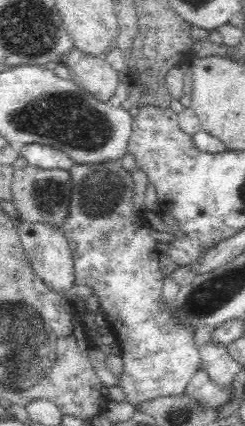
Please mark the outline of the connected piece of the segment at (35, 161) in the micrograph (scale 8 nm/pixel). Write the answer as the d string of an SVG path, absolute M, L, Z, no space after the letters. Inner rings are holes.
M37 143L21 145L20 156L25 158L29 166L40 169L63 169L71 170L73 161L65 153Z

